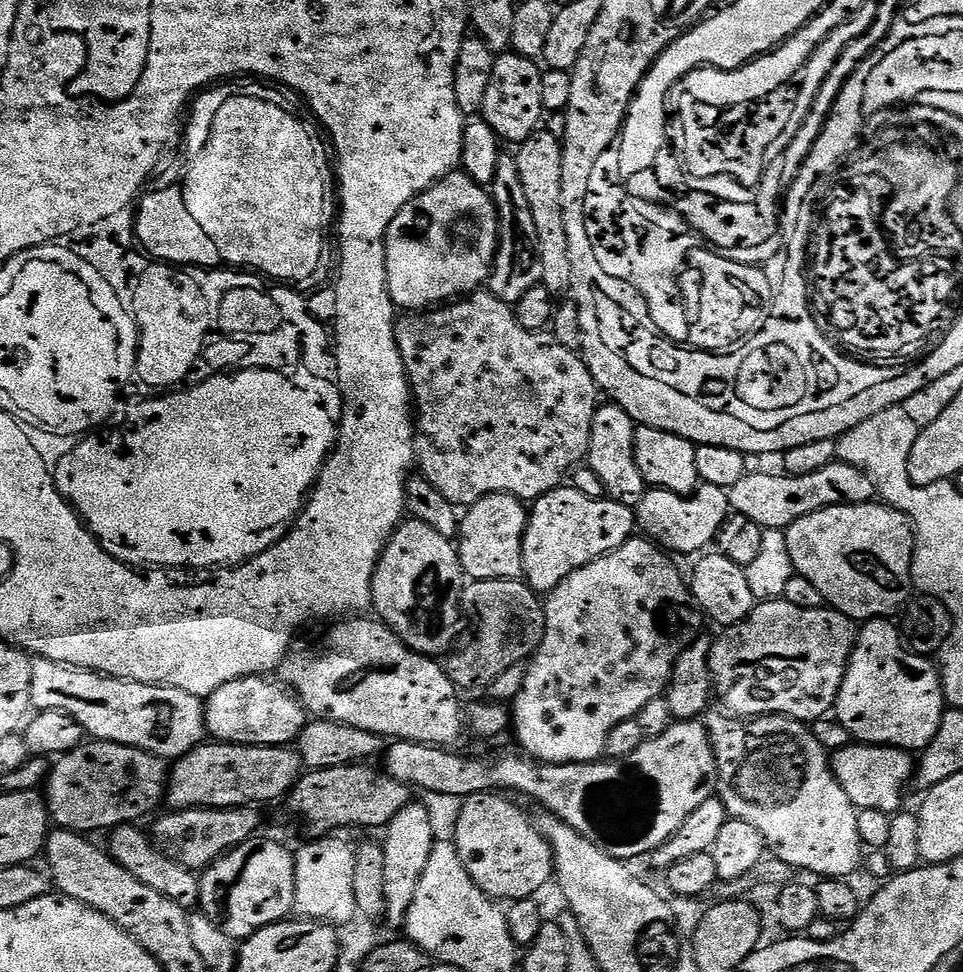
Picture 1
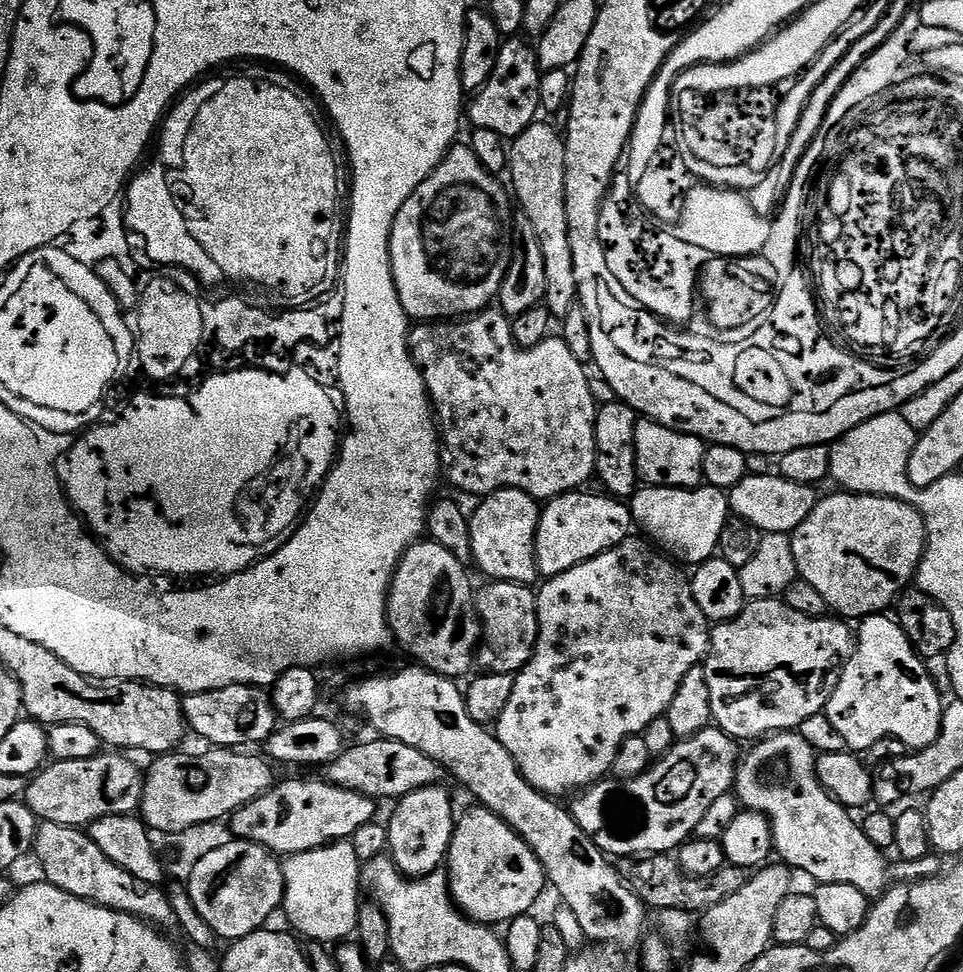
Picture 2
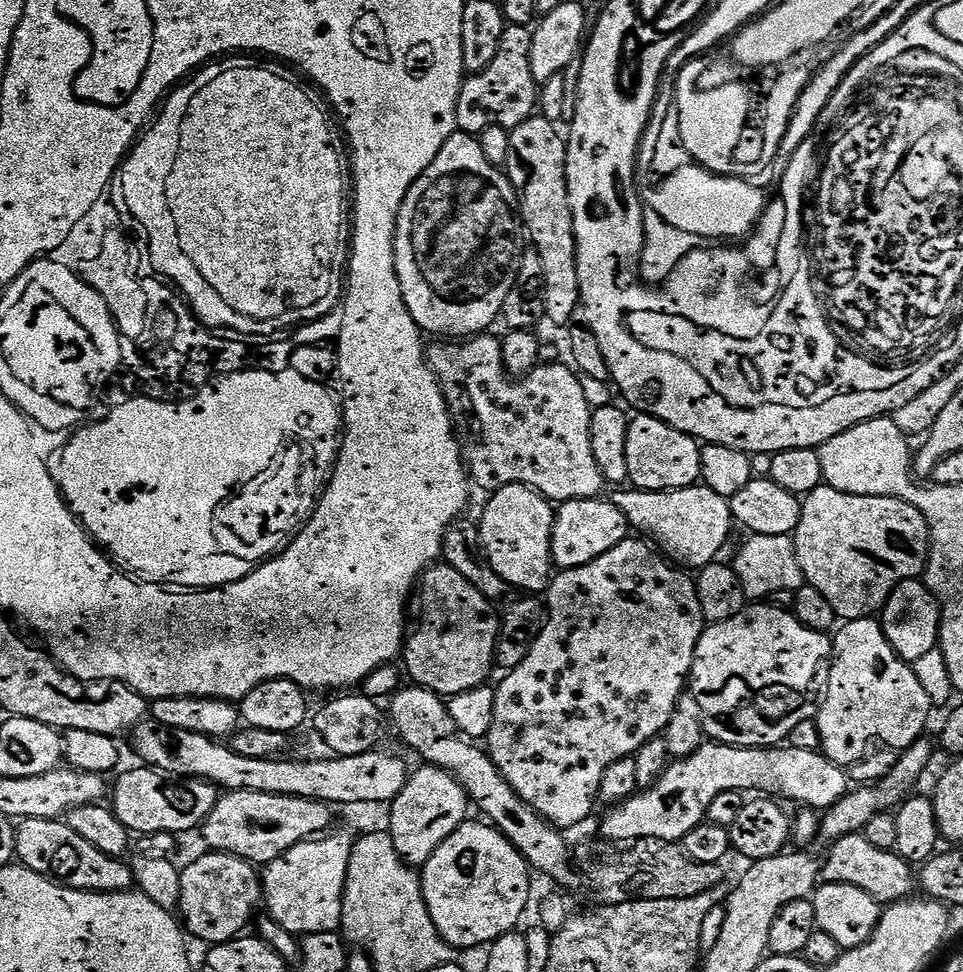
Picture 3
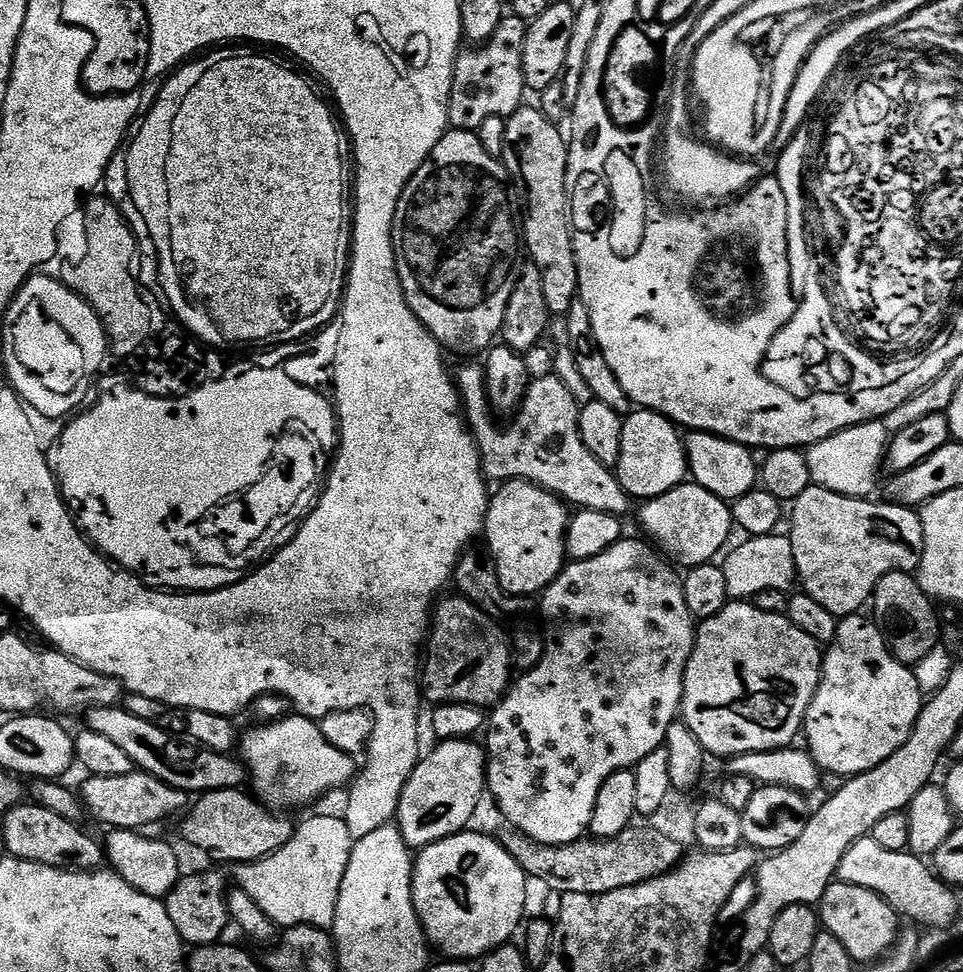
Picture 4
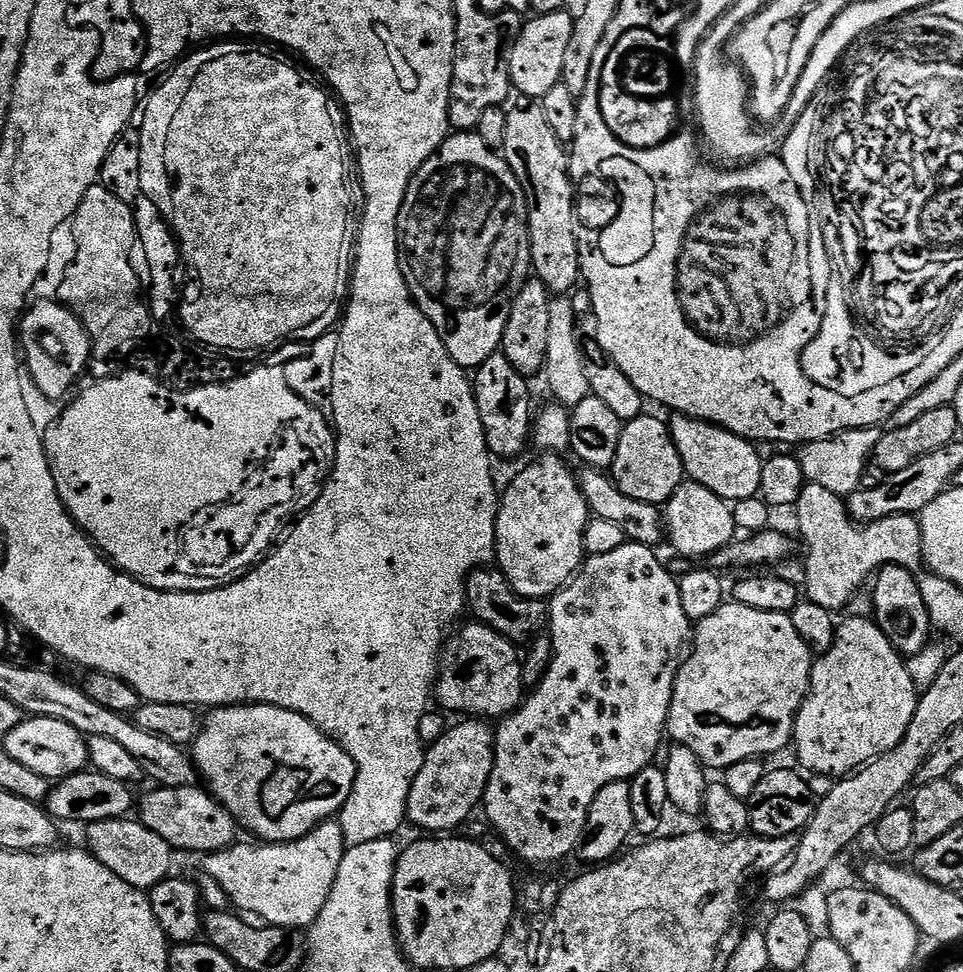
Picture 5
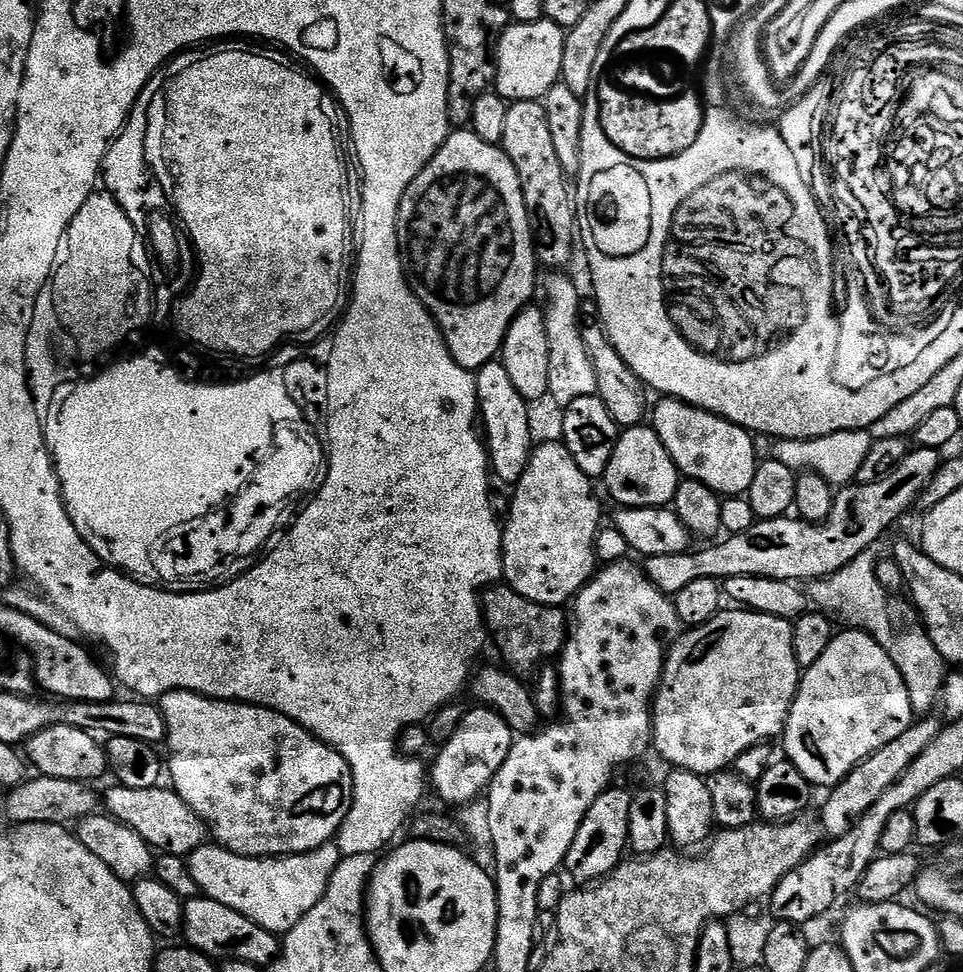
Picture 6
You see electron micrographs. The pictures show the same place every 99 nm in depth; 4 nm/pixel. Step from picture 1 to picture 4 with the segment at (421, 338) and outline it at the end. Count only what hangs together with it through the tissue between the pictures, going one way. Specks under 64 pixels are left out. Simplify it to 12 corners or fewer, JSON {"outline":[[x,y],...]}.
{"outline":[[485,369],[454,379],[489,481],[528,480],[580,510],[630,497],[580,433],[581,401],[533,379],[492,421]]}

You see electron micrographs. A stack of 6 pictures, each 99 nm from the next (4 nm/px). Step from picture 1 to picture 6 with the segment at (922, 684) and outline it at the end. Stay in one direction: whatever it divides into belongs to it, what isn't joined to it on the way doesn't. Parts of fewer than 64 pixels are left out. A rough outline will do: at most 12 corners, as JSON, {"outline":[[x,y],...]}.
{"outline":[[840,631],[800,688],[783,755],[839,784],[914,722],[866,631]]}

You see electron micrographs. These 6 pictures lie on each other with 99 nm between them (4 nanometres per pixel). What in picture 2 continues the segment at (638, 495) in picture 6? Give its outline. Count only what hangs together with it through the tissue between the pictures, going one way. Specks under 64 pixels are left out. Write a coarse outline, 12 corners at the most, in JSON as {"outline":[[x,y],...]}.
{"outline":[[636,421],[636,475],[698,488],[705,441]]}

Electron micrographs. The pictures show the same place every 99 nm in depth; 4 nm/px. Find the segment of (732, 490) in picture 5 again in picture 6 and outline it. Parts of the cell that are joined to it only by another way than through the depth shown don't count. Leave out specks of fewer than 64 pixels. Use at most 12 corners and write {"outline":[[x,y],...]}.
{"outline":[[672,397],[650,424],[681,475],[726,498],[758,465],[752,434]]}

